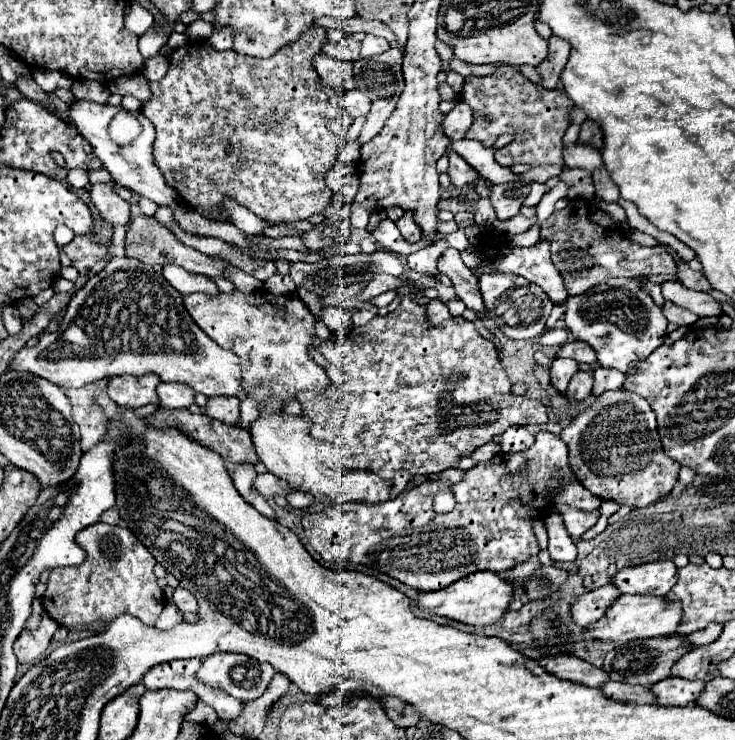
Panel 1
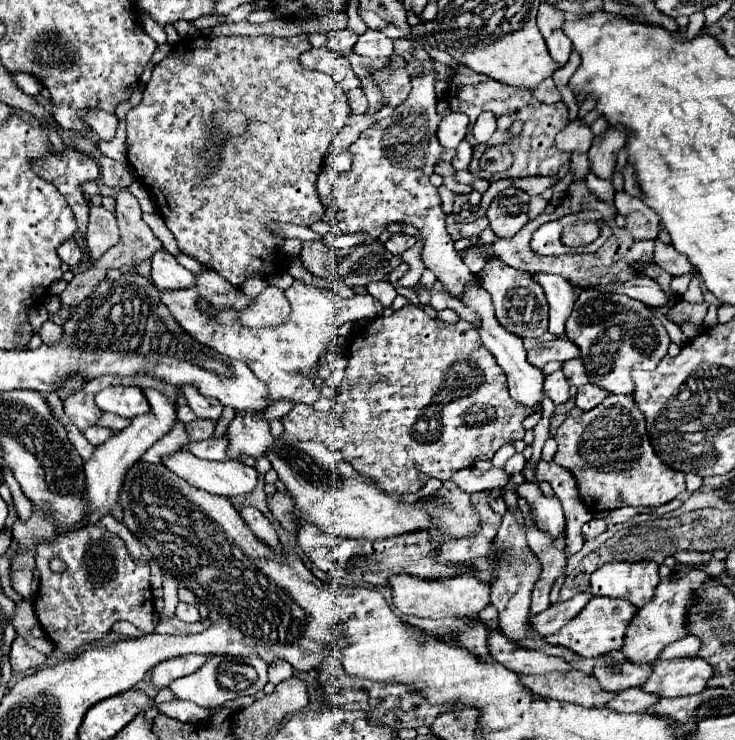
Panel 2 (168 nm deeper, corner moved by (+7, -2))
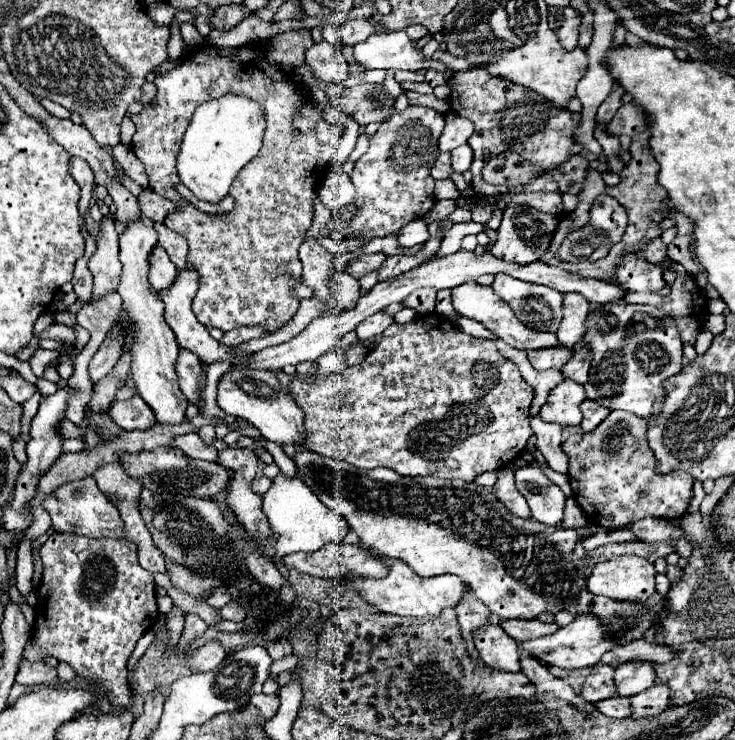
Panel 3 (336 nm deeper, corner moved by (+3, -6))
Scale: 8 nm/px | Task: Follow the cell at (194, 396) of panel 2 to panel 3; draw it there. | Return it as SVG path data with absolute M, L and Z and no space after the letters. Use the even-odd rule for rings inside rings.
M181 348L179 356L177 356L177 380L179 380L179 388L183 390L187 400L193 404L197 404L197 400L199 400L199 396L197 396L199 374L201 374L201 362L197 360L197 356L193 356L193 352Z

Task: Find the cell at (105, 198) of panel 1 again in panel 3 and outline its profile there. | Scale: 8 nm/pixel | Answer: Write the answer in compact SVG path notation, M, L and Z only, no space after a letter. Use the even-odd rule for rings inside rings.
M113 220L101 222L101 240L97 242L97 250L89 260L89 270L93 274L93 296L89 302L101 300L109 292L117 292L121 262L119 262L119 242Z

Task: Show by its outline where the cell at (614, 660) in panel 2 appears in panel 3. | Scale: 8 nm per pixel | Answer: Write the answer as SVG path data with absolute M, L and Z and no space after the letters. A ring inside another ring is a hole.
M595 666L591 674L585 678L581 696L587 702L599 702L605 698L615 696L615 684L613 684L613 668L611 666Z

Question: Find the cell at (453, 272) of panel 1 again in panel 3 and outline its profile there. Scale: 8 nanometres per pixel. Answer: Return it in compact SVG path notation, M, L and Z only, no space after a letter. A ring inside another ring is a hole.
M539 416L531 418L531 428L537 434L537 448L543 454L543 458L547 460L549 468L561 474L569 472L569 458L565 456L561 444L561 426L559 424L549 424L543 422Z

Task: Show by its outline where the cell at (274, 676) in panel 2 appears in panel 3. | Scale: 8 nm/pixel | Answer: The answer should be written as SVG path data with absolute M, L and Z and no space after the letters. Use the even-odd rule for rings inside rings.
M275 640L273 644L267 644L267 652L269 652L269 656L273 660L279 660L279 658L291 654L293 648L291 648L291 642L289 640Z

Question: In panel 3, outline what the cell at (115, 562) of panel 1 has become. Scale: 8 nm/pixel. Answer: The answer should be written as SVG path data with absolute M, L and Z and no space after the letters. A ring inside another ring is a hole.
M53 532L41 546L41 560L43 578L37 588L35 626L23 658L29 662L45 662L45 658L51 656L59 662L67 662L81 678L103 690L111 706L127 708L131 704L131 690L127 686L127 658L131 656L137 640L149 632L159 618L153 574L139 566L137 544L129 540L95 540L69 532Z

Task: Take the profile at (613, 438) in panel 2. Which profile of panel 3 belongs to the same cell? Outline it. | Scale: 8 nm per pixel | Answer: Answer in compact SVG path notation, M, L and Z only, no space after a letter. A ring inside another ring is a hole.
M613 410L593 432L583 438L569 438L563 450L569 456L569 482L575 500L589 522L607 530L619 530L647 516L675 520L687 512L693 476L687 472L661 476L653 470L653 452L647 446L647 422L631 412Z

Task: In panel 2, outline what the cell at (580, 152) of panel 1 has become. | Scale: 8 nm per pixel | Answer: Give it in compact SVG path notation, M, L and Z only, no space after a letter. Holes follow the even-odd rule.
M575 120L557 134L555 146L567 154L585 154L593 138L593 132L585 124L581 124L581 120Z

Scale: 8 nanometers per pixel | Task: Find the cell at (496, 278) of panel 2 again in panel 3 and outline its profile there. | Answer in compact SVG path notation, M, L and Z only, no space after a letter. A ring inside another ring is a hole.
M495 274L493 290L513 308L513 312L525 326L541 332L557 332L563 318L561 292L521 282L507 274Z

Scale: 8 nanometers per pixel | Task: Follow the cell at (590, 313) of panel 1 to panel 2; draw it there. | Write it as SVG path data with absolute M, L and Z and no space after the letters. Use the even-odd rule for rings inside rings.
M597 288L583 290L577 296L569 322L565 324L565 336L579 346L591 384L611 394L631 394L633 382L629 372L633 368L653 370L669 346L669 334L649 306L625 294L601 292Z

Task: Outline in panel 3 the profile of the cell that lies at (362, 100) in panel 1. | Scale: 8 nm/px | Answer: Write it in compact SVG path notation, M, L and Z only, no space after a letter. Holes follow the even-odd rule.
M369 82L343 88L339 98L329 100L331 106L335 106L335 102L337 108L341 108L347 116L353 116L353 120L359 126L381 122L393 110L393 100L383 88L383 84L369 84Z

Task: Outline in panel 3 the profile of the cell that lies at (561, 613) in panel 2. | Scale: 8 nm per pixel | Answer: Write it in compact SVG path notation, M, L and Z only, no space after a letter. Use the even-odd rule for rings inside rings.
M501 620L499 626L517 642L541 638L541 636L553 634L559 628L555 622L553 624L543 624L539 620Z

